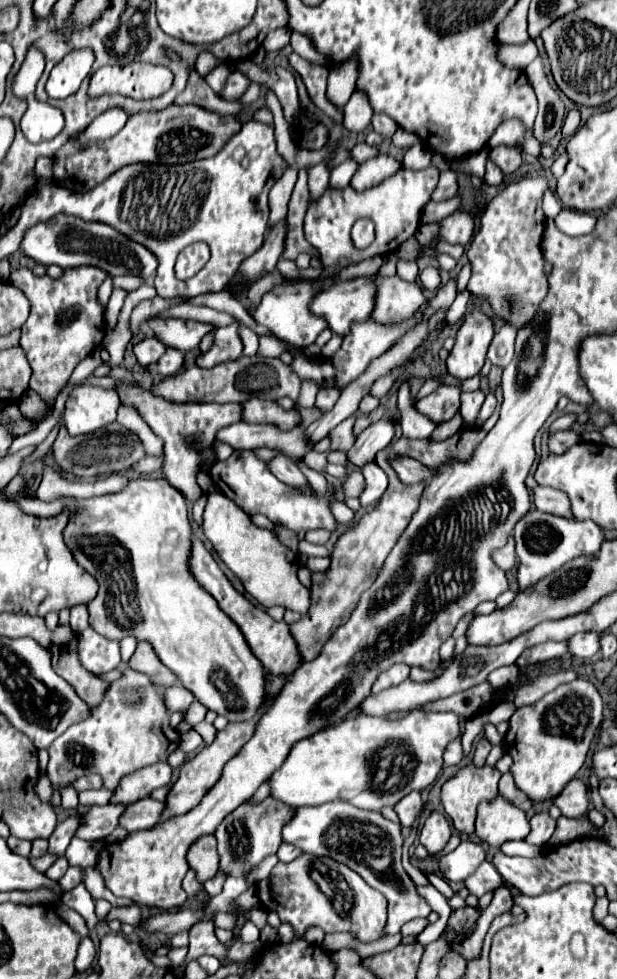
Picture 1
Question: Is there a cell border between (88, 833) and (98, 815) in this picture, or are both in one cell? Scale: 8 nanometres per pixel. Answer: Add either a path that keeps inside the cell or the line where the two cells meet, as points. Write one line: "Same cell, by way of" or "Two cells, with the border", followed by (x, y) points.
Same cell, by way of (95, 824)

